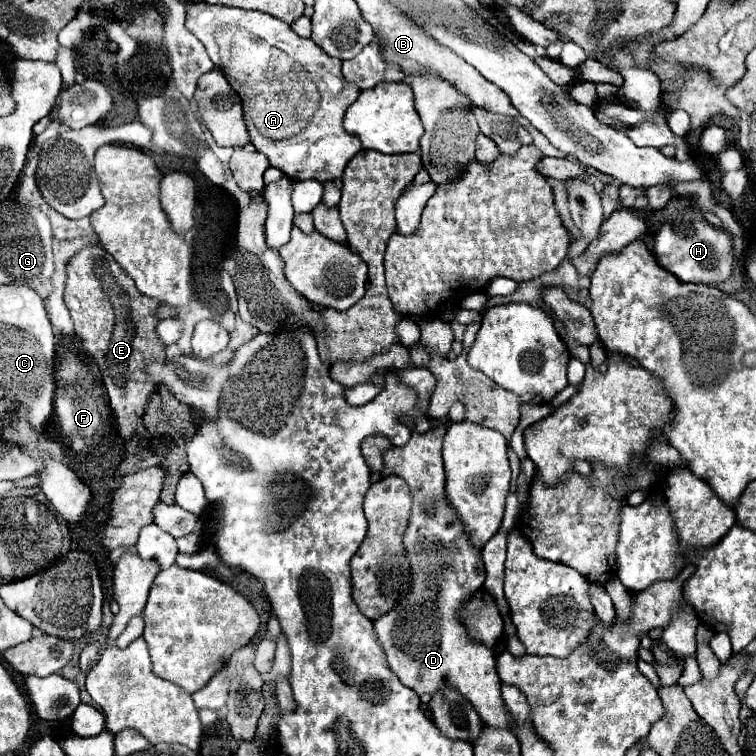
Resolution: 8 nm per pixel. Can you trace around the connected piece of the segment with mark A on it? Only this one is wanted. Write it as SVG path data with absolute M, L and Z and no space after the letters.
M198 1L198 3L190 3L188 7L188 15L186 15L186 27L190 33L194 33L200 43L206 47L206 53L210 55L212 63L216 69L220 69L224 73L224 77L228 79L228 83L232 85L232 89L240 95L242 99L242 107L244 107L244 121L246 121L246 127L248 127L248 133L250 133L250 143L256 147L256 151L264 153L270 161L272 167L280 169L282 173L286 173L290 179L294 181L308 181L308 179L316 179L316 181L334 181L334 179L340 179L342 177L342 171L346 167L346 163L362 149L362 143L360 139L356 139L354 135L346 133L344 127L342 127L342 119L344 119L344 113L346 109L356 101L356 85L346 81L342 71L338 71L338 67L342 67L342 61L338 59L332 59L328 57L326 53L322 53L322 49L312 41L312 39L302 39L298 37L290 27L288 23L268 15L268 13L260 13L260 11L246 11L246 9L236 9L236 7L222 7L222 5L208 5L206 1Z

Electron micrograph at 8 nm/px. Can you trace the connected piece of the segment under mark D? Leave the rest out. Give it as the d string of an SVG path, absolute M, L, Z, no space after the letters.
M442 423L426 433L412 431L404 447L392 447L384 453L384 473L402 477L414 495L410 523L404 533L404 547L412 569L412 589L392 611L374 621L374 629L388 655L390 669L406 687L420 695L432 695L446 681L470 699L486 725L510 729L510 715L504 711L500 697L494 651L466 639L466 629L456 619L462 601L484 585L484 569L482 555L470 547L444 495L442 439L446 429L448 427Z

